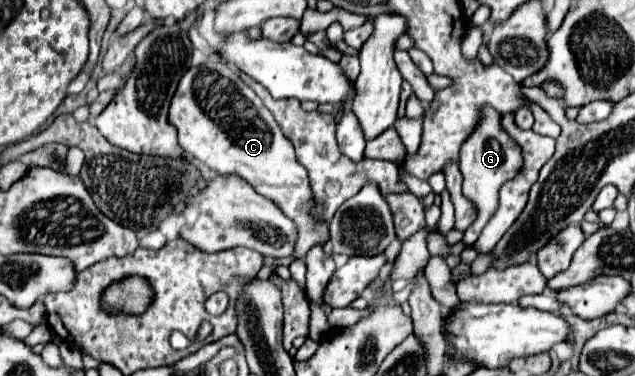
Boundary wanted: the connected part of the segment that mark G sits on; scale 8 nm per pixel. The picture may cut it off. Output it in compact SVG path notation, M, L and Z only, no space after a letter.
M492 108L482 110L482 120L478 122L478 128L470 134L470 138L462 144L460 150L460 172L464 176L462 194L474 204L476 208L476 220L470 224L470 228L464 232L464 242L470 246L478 240L482 228L488 224L488 220L498 210L498 190L506 180L512 180L522 170L522 148L504 132L500 130L500 116Z

